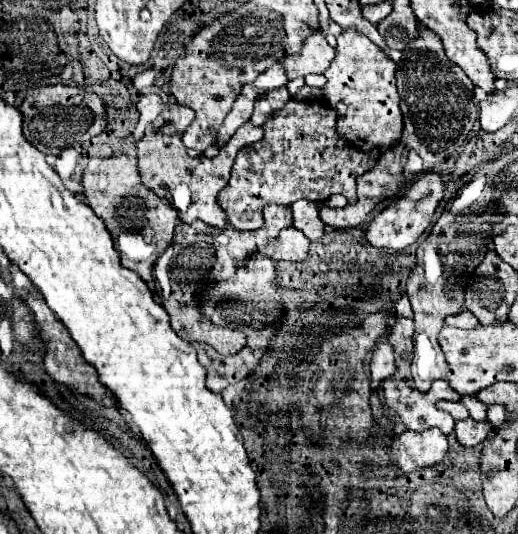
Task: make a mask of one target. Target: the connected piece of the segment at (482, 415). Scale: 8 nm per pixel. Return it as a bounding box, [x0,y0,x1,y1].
[462,396,488,422]

